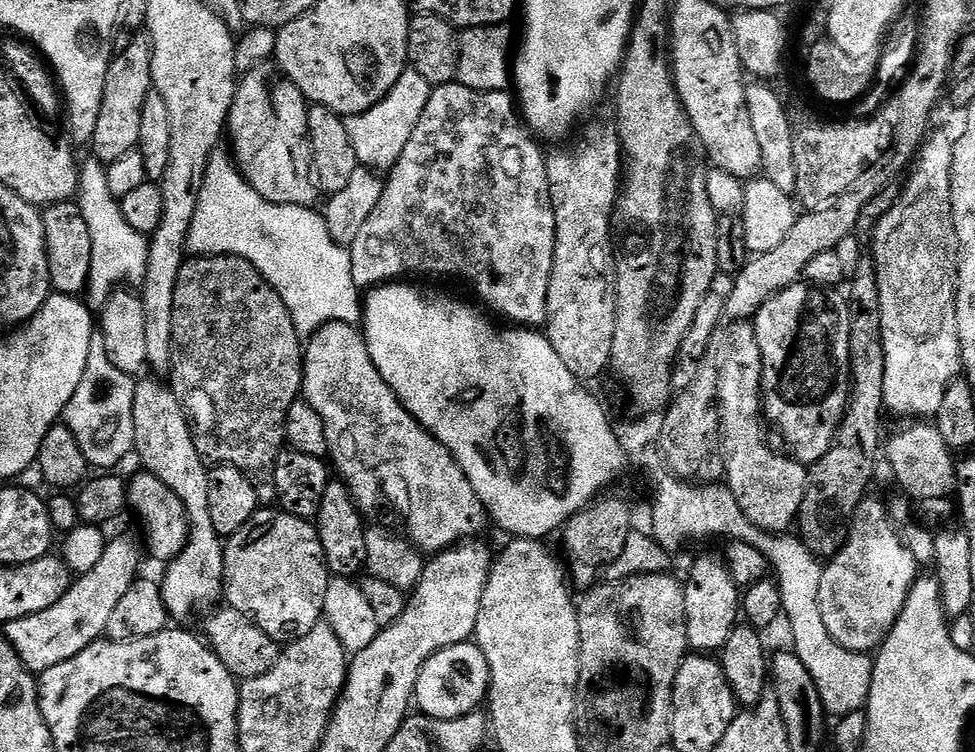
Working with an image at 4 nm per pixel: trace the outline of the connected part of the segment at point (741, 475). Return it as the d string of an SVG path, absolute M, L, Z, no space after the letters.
M733 323L728 330L728 353L722 356L728 372L724 372L724 384L720 384L720 396L724 396L724 432L728 432L726 485L753 529L777 534L787 532L797 523L802 498L808 489L809 469L787 454L779 456L764 441L766 424L762 419L760 391L762 350L758 350L755 323Z

